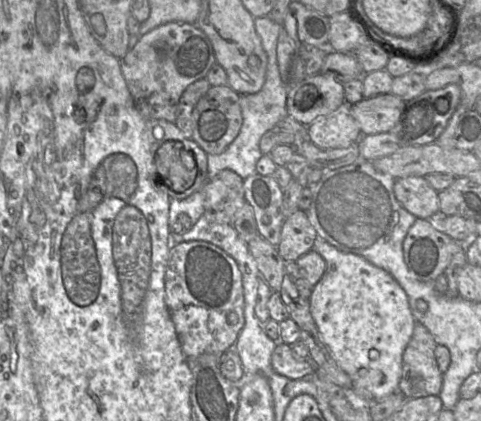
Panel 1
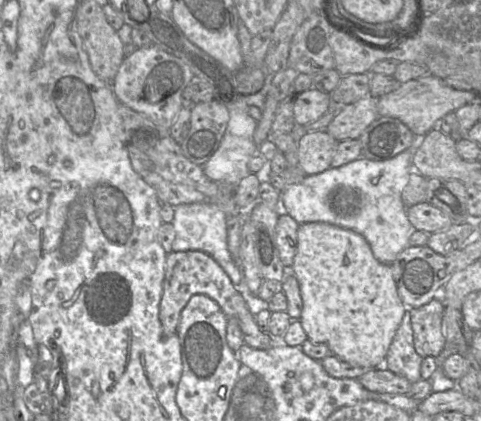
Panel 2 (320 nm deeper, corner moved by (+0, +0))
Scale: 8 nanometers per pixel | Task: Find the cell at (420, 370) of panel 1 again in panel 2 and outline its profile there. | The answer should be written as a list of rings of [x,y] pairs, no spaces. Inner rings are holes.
[[[407,309],[382,366],[413,384],[421,380],[422,362],[423,358],[414,347],[411,313]]]

